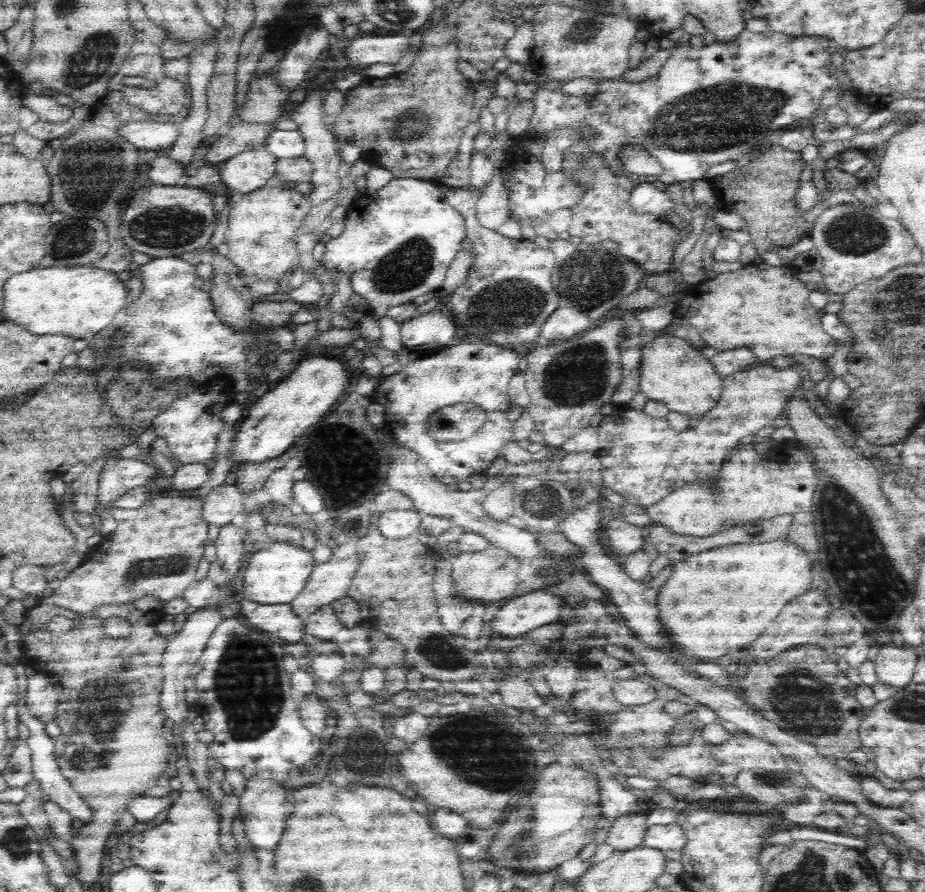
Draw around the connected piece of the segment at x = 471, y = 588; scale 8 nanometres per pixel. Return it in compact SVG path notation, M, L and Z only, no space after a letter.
M488 544L478 552L460 552L451 558L451 575L457 592L464 598L492 602L508 598L514 592L520 582L517 576L521 564L521 560L507 550Z

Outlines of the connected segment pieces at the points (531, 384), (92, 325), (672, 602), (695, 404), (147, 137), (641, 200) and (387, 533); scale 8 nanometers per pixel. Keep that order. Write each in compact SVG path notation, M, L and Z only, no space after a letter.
M610 315L582 336L556 343L555 346L536 348L526 358L528 370L524 374L524 380L530 398L526 409L534 421L534 430L541 434L544 446L547 448L554 449L564 446L570 438L592 424L592 416L598 413L600 406L610 404L612 396L617 390L617 384L620 384L619 342L625 337L621 338L618 333L626 326L626 322L620 319L620 315Z
M76 266L76 268L34 268L6 281L4 310L6 321L24 327L37 336L57 335L73 340L90 340L111 326L114 316L131 301L130 291L116 273Z
M788 540L700 552L673 565L672 575L659 588L660 618L680 654L714 660L762 636L790 600L812 590L810 576L812 558Z
M662 334L644 347L644 360L640 368L640 391L648 401L660 402L668 412L686 414L699 419L720 402L723 378L715 367L694 346L676 336Z
M130 121L122 127L120 135L130 141L138 150L166 153L180 138L177 123L158 121Z
M643 182L636 184L628 205L634 213L644 215L661 215L665 216L672 210L674 203L670 199L670 195L658 191L656 184Z
M414 508L408 510L387 510L378 515L376 525L381 535L388 539L403 539L416 535L421 528L420 513Z

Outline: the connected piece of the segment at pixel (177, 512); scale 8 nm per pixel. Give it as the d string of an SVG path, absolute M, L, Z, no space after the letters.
M163 492L152 495L136 510L111 507L107 512L114 517L116 530L102 537L100 544L92 550L93 553L87 554L89 558L60 580L60 585L43 601L78 614L88 614L98 606L130 603L144 594L154 594L164 601L180 596L195 579L196 564L200 562L204 550L202 543L208 538L209 524L202 520L202 502L203 499L192 495Z

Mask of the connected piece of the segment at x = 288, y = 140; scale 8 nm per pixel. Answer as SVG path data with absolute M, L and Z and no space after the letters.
M276 129L270 133L269 137L265 144L256 145L253 150L266 148L278 159L295 159L305 156L306 141L299 130Z

